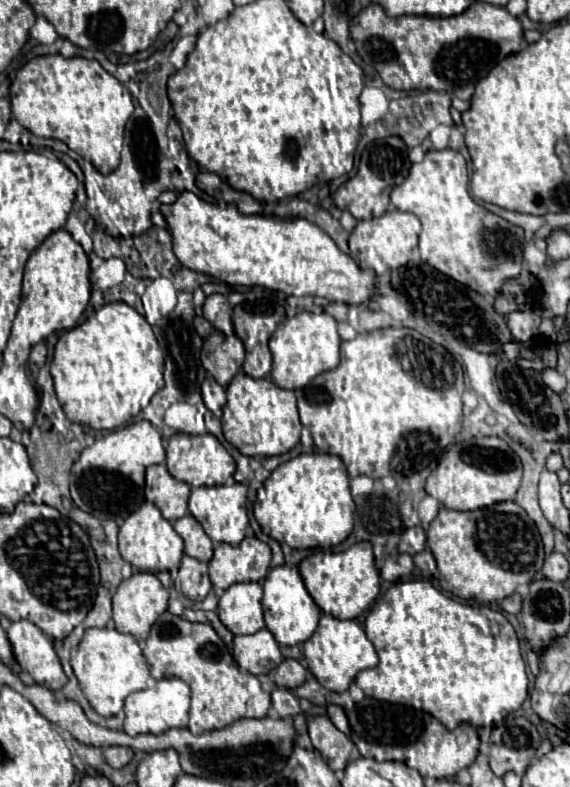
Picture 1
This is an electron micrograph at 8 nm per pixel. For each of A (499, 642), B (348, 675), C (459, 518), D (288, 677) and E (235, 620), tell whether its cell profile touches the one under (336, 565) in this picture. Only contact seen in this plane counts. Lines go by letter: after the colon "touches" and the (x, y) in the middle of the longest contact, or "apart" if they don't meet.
A: touches (374, 601)
B: touches (338, 617)
C: apart
D: apart
E: apart

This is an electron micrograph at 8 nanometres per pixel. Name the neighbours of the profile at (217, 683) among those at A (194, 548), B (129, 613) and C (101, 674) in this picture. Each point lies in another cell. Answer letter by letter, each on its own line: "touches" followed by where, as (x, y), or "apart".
A: apart
B: touches (151, 626)
C: touches (146, 662)

